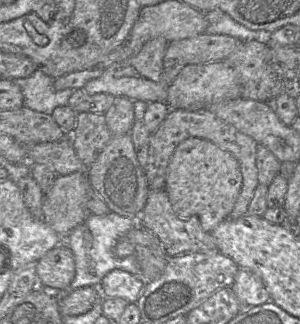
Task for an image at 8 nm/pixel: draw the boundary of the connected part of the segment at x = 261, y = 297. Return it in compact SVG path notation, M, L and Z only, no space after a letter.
M240 269L231 286L243 308L260 306L270 301L261 279L249 270Z

